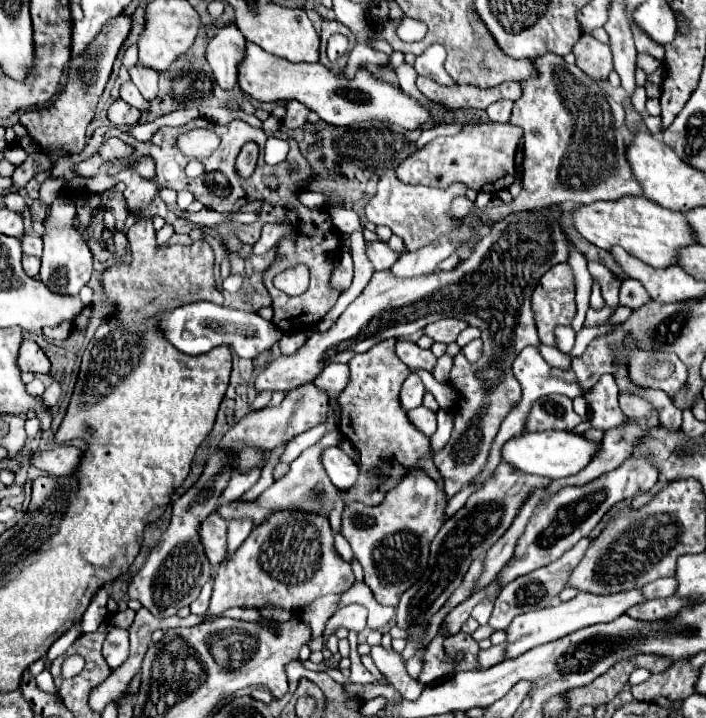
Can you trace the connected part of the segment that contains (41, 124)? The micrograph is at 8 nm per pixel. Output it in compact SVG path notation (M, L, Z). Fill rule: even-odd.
M117 17L109 19L97 37L87 45L87 49L81 53L81 57L71 57L67 63L67 85L63 91L57 95L57 99L41 109L35 111L25 111L21 115L21 123L27 127L29 125L29 135L37 139L43 147L69 147L71 153L81 153L85 147L85 129L91 123L95 115L95 107L101 99L101 93L105 89L105 83L111 75L113 61L125 43L127 35L131 29L117 29Z

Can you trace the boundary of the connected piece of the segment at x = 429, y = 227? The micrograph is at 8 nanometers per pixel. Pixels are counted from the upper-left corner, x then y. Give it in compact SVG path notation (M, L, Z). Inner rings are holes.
M389 169L381 175L377 193L369 199L365 207L365 215L367 215L367 221L371 221L373 225L387 225L395 235L403 237L405 247L409 251L417 251L425 247L425 243L431 243L433 239L437 239L437 235L445 235L449 227L459 223L447 217L449 201L451 201L449 197L465 195L465 191L467 187L461 183L453 183L453 187L449 187L447 191L425 187L425 185L407 185L397 179L393 169Z

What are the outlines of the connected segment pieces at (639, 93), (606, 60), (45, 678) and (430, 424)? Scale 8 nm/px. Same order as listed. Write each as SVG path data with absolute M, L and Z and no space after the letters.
M637 85L637 89L633 91L633 95L631 95L631 103L633 103L633 107L645 117L647 115L647 109L645 109L645 101L647 101L647 95L645 95L645 87L639 87Z
M583 35L577 41L577 45L573 47L573 55L577 59L575 65L597 83L605 81L607 75L613 71L611 48L601 47L601 43L591 35Z
M43 669L43 671L35 677L35 683L37 683L37 687L39 687L41 691L45 691L45 693L55 693L55 683L53 683L53 677L51 677L51 673L49 673L47 669Z
M417 407L413 411L407 411L407 419L425 435L431 439L431 435L435 433L435 413L429 411L427 407Z

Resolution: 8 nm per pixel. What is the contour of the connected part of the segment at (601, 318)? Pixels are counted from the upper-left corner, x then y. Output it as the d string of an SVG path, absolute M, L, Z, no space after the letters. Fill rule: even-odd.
M603 307L603 309L589 309L587 311L587 319L585 319L585 325L587 327L593 327L593 325L601 325L601 323L605 323L609 317L613 315L613 309L611 307Z

